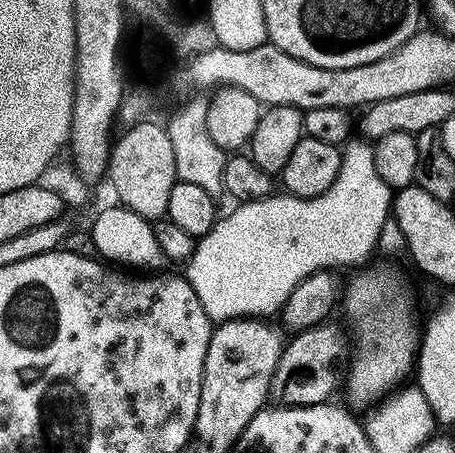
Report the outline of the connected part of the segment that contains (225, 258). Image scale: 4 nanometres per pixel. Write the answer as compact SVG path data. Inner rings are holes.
M353 136L342 145L341 148L341 162L337 178L327 191L315 197L303 198L294 196L288 192L279 192L265 196L263 199L249 200L236 205L235 210L231 211L227 216L223 215L216 219L214 225L207 231L207 233L197 240L197 246L193 251L192 258L186 261L185 264L185 277L190 286L195 290L195 294L199 295L199 302L203 303L203 310L206 310L209 320L215 324L227 320L236 320L242 318L267 318L276 315L282 305L285 304L295 288L311 273L316 271L326 271L336 269L335 266L351 266L355 268L358 266L366 265L370 260L369 256L372 254L382 232L383 228L388 223L392 213L392 197L393 190L384 182L377 172L374 160L374 145L364 137Z

